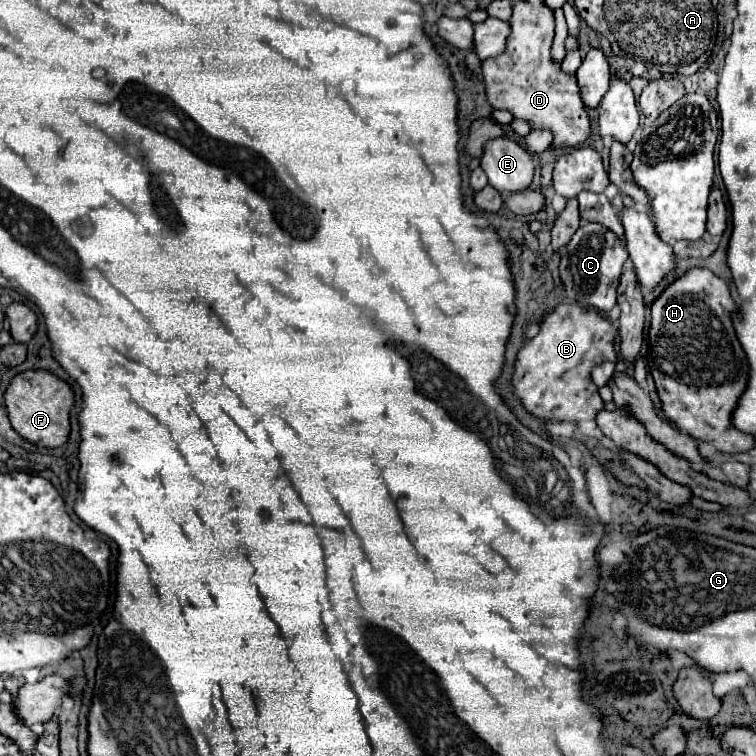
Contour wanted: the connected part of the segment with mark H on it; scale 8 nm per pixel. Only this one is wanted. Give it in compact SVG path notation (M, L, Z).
M690 268L686 274L676 278L670 286L660 292L660 296L652 302L650 308L650 328L648 328L648 348L644 354L644 362L654 378L658 398L662 402L662 412L678 430L686 432L692 438L700 438L710 442L720 452L734 454L746 452L754 448L754 436L738 432L732 428L730 414L736 408L738 396L746 388L748 378L748 362L740 342L736 340L730 312L734 312L736 302L730 296L728 284L718 278L708 268Z

